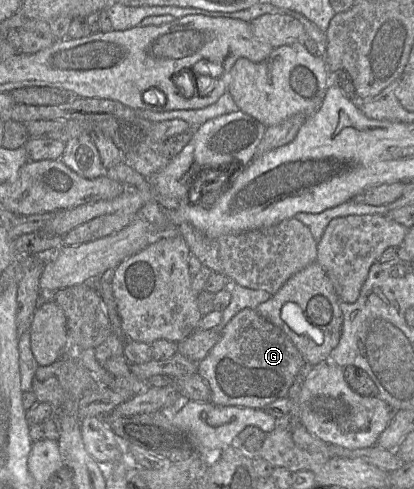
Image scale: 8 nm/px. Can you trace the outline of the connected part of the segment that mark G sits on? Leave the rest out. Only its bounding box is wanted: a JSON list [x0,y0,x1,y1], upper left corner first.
[197,308,305,409]

